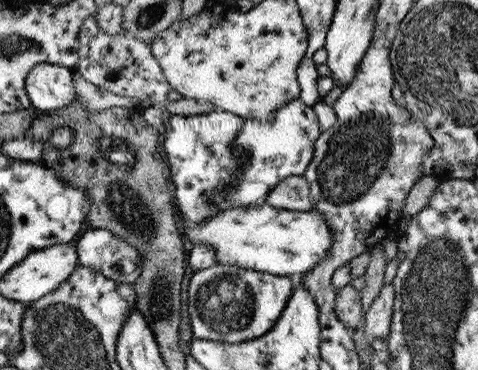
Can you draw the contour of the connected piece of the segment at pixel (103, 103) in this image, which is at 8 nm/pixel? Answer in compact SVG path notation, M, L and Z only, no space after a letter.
M74 72L74 87L77 99L80 99L88 113L104 111L112 107L129 107L133 100L129 97L116 95L116 93L99 90L92 83L88 83L78 72Z

